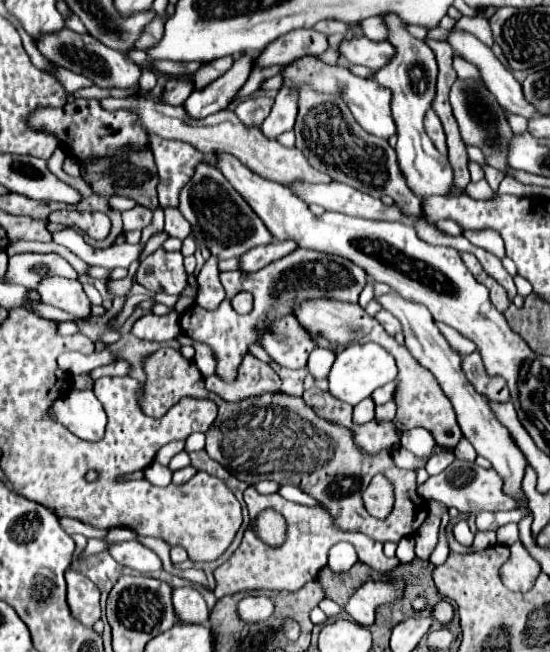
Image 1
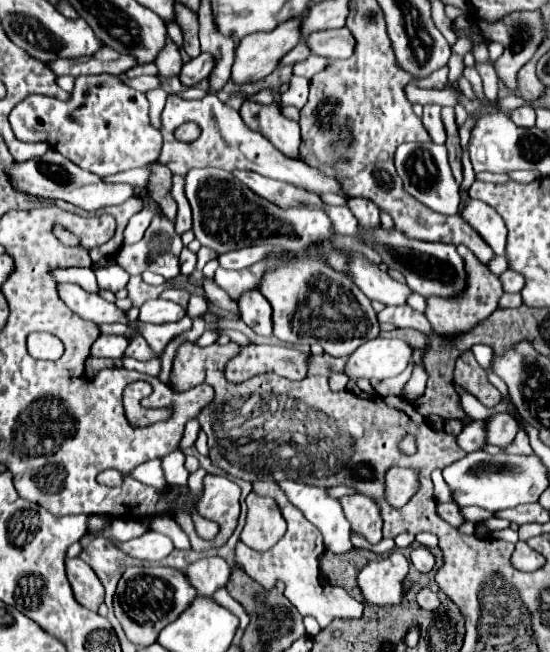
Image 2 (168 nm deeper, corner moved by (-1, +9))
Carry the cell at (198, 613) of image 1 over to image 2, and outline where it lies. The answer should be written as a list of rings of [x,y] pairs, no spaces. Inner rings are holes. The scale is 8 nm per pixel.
[[[205,557],[187,569],[187,579],[191,587],[195,587],[197,595],[211,597],[215,589],[223,587],[231,575],[229,565],[221,557]]]

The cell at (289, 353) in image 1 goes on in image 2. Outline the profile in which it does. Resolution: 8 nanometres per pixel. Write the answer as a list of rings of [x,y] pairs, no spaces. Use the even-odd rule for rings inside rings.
[[[249,291],[239,299],[239,313],[241,319],[263,337],[271,337],[271,305],[259,291]]]

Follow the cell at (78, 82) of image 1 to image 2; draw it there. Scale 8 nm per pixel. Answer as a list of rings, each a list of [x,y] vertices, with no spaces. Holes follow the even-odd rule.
[[[121,73],[121,75],[117,75],[125,85],[129,85],[129,87],[133,87],[133,89],[137,89],[137,91],[149,91],[149,89],[153,89],[153,87],[159,87],[159,79],[157,77],[137,77],[137,79],[127,79],[127,75],[125,73]]]

